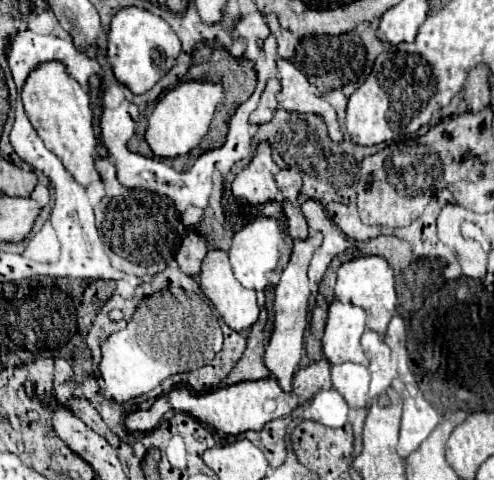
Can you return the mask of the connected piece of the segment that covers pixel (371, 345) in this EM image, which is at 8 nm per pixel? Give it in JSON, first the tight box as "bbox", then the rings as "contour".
{"bbox":[361,330,393,398],"contour":[[[365,330],[361,336],[361,346],[365,350],[365,356],[369,358],[369,370],[371,370],[371,398],[377,398],[385,394],[385,390],[391,384],[393,368],[391,368],[391,354],[387,344],[381,340],[379,334],[373,330]]]}

